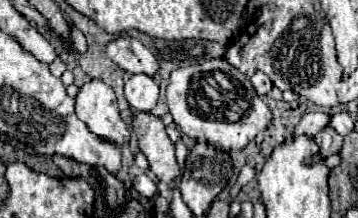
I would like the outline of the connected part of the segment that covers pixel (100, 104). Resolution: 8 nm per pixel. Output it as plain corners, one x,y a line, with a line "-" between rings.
86,81
76,95
76,115
88,125
92,133
114,145
130,143
130,129
122,121
118,101
102,81

